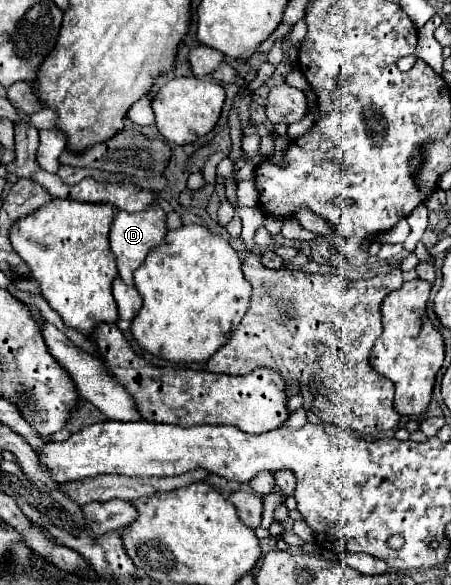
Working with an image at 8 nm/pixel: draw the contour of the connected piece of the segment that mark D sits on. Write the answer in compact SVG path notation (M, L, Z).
M153 203L147 205L145 211L139 213L129 213L129 211L117 211L113 223L111 223L111 233L109 233L109 243L111 243L111 251L115 253L117 259L117 269L119 269L119 277L127 283L133 285L133 271L145 261L147 253L151 249L155 249L157 245L161 245L165 241L167 235L167 225L165 225L165 211Z

